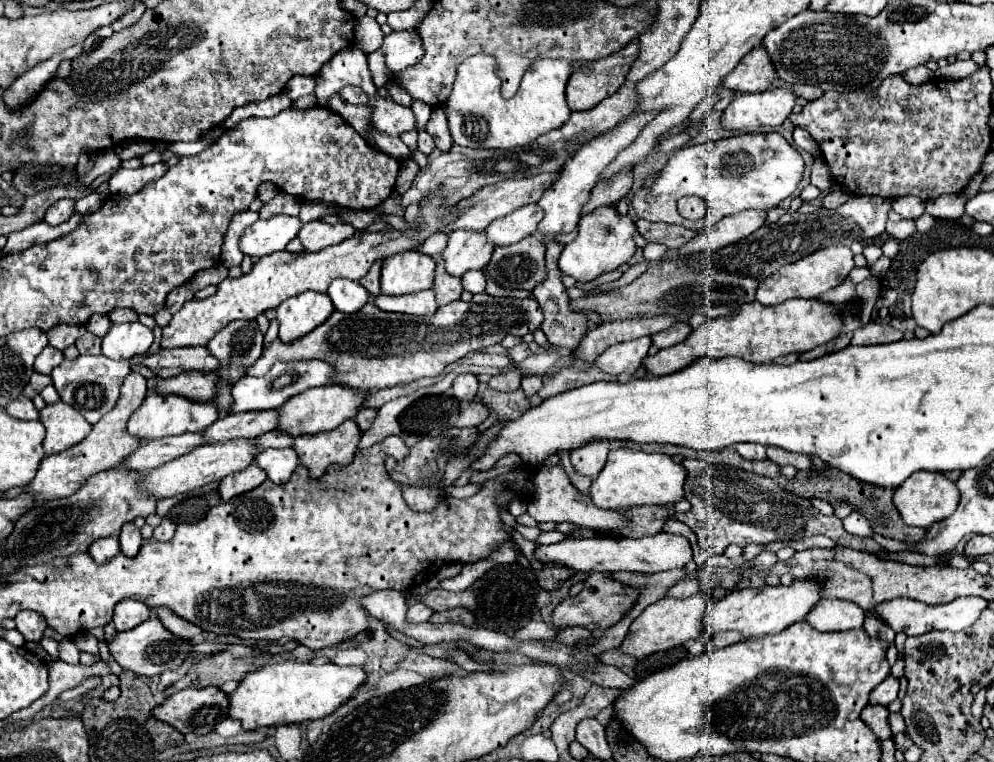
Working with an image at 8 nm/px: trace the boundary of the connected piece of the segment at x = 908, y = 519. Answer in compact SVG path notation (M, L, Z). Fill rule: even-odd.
M925 470L915 472L913 476L909 476L909 480L905 480L895 490L895 504L903 522L909 526L921 526L921 528L927 528L927 524L933 524L951 516L957 508L957 500L959 500L959 492L955 484L939 472L925 472Z

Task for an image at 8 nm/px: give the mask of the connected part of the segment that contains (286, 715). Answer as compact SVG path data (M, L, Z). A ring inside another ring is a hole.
M283 660L273 666L249 672L237 690L229 694L229 718L237 718L243 730L257 730L275 724L301 724L303 720L319 720L341 708L367 680L361 666L339 666L333 662L297 662Z

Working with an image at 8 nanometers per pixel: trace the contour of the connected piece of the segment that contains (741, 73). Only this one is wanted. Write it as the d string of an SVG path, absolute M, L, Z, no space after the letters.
M763 46L753 48L741 58L737 68L725 78L723 86L735 92L763 92L777 78L775 66Z

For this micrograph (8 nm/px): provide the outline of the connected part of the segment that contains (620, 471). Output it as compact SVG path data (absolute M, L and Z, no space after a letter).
M615 448L609 452L607 464L601 474L593 480L589 496L597 508L625 510L633 506L649 504L675 504L683 500L685 468L667 454L645 454L627 448Z

